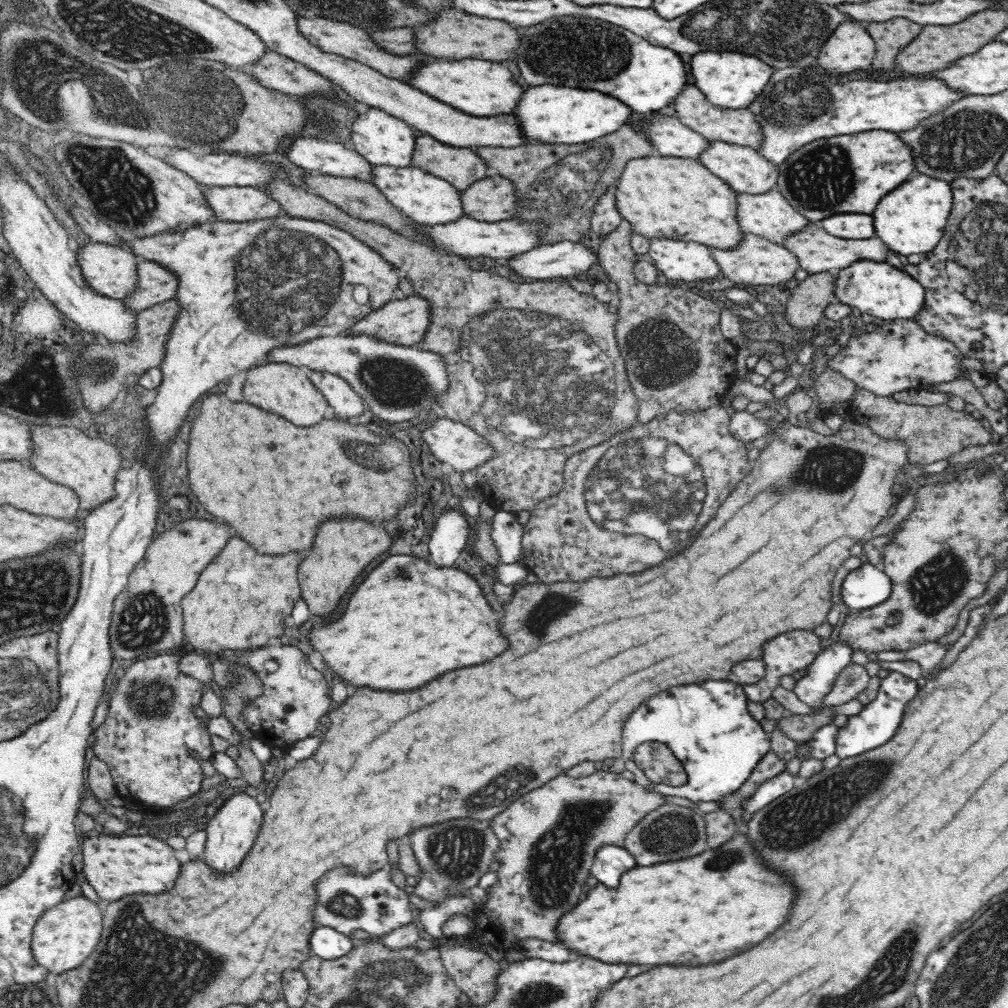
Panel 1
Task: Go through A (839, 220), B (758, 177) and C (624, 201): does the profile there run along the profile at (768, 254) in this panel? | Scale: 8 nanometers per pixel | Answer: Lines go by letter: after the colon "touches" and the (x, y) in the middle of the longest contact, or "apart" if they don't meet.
A: apart
B: apart
C: touches (732, 248)

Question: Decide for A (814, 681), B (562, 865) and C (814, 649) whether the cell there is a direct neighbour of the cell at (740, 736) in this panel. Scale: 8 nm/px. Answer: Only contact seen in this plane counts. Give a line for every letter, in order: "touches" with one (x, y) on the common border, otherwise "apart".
A: apart
B: touches (649, 787)
C: touches (745, 693)

